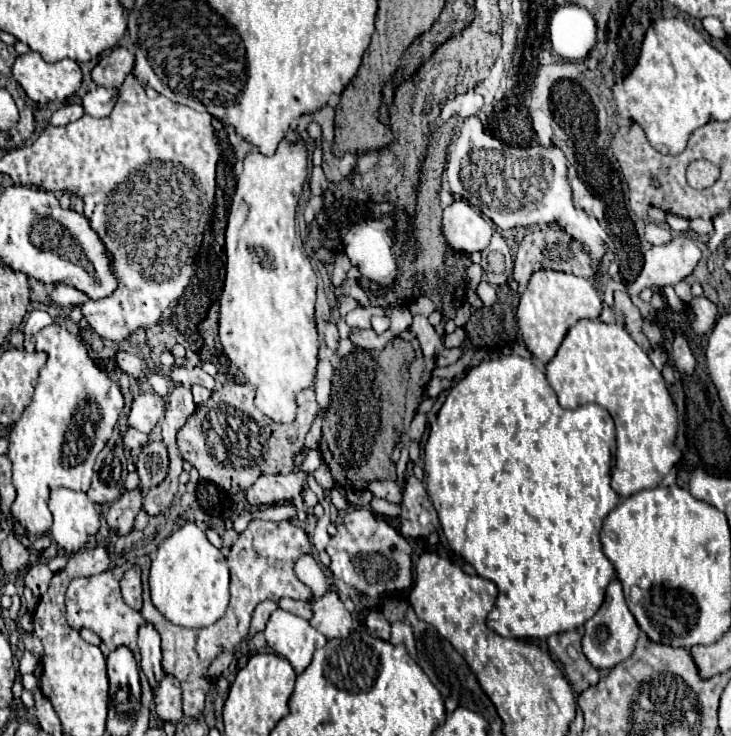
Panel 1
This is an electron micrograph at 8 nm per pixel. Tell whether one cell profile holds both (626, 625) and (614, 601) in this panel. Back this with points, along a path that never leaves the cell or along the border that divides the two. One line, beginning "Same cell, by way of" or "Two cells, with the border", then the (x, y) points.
Same cell, by way of (621, 624)

